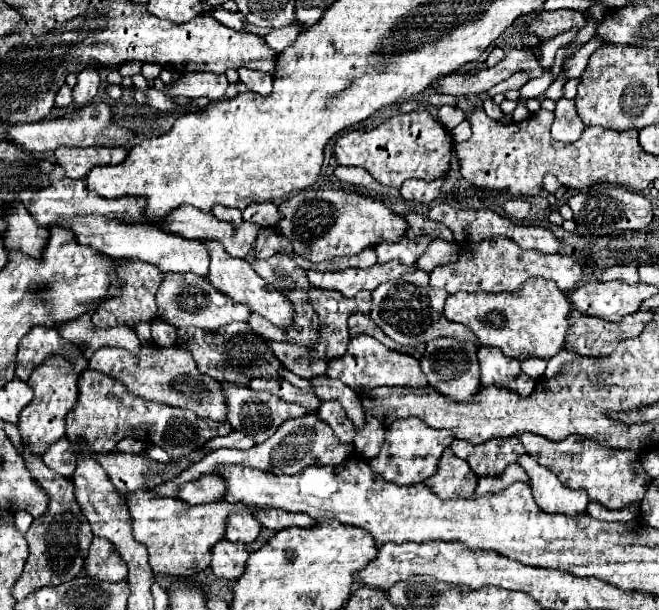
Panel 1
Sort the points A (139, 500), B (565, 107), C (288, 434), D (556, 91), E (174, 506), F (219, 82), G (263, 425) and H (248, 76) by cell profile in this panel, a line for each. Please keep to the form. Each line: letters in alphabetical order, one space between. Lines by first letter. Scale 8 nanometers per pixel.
A E
B
C
D
F
G
H

